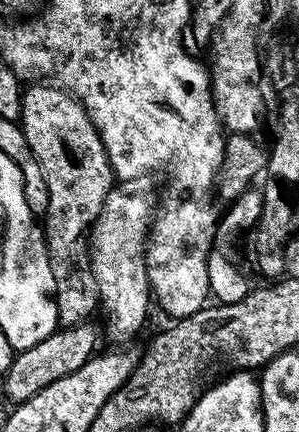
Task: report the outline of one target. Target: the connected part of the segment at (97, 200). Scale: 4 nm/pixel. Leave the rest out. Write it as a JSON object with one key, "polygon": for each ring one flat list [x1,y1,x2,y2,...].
{"polygon":[[34,85,22,94,22,134,44,171,44,183,50,192,50,203,44,217,44,232,54,267,57,289,58,324,81,325,99,308,96,279,91,269,88,234,102,213,106,194,116,178,106,158,106,145,90,114,73,92,65,93,54,85]]}

